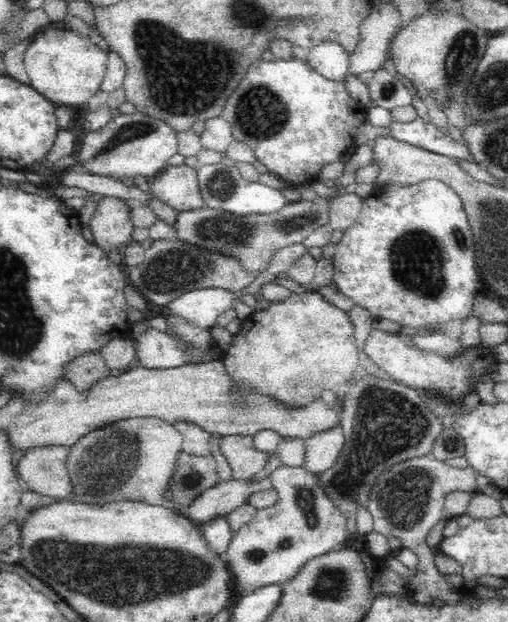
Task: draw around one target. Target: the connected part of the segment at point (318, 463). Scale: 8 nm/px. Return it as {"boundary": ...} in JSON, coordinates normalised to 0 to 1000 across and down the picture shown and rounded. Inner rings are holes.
{"boundary":[[[671,685],[600,704],[600,730],[593,751],[614,764],[652,752],[671,727],[675,711],[677,698]]]}

